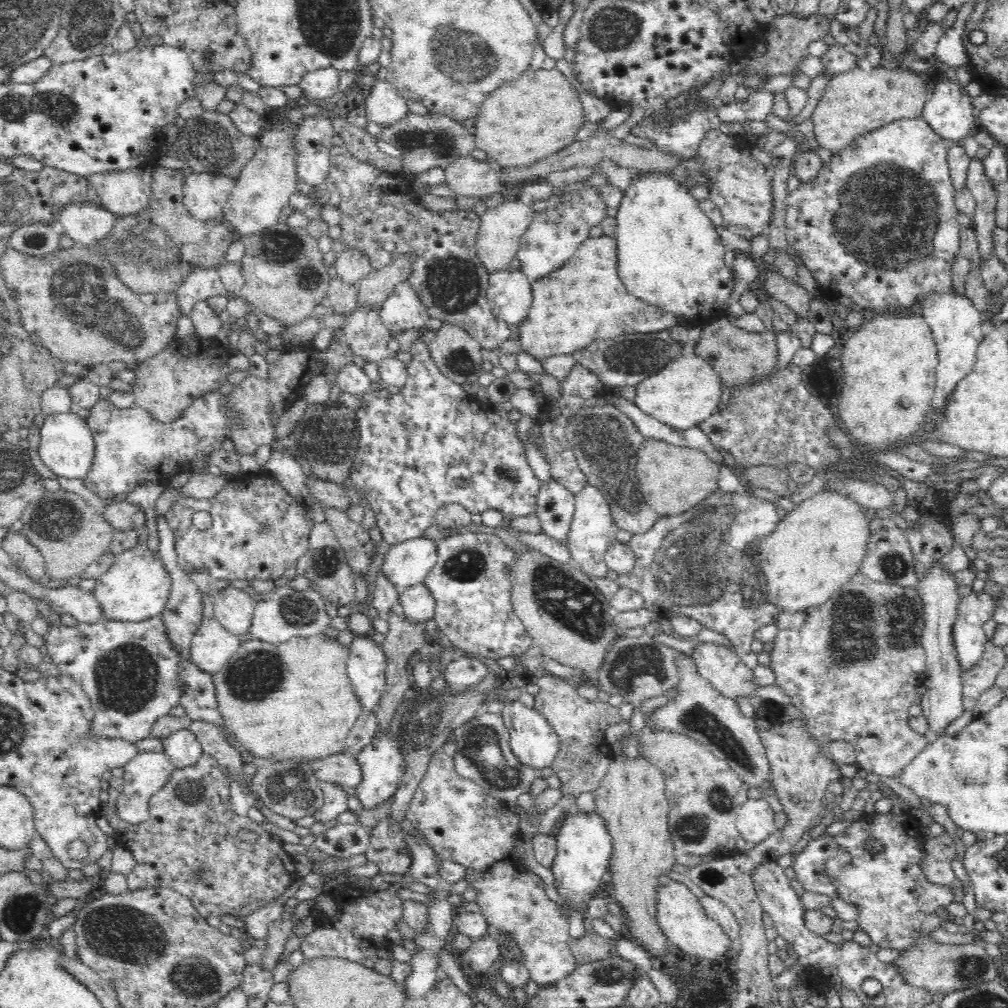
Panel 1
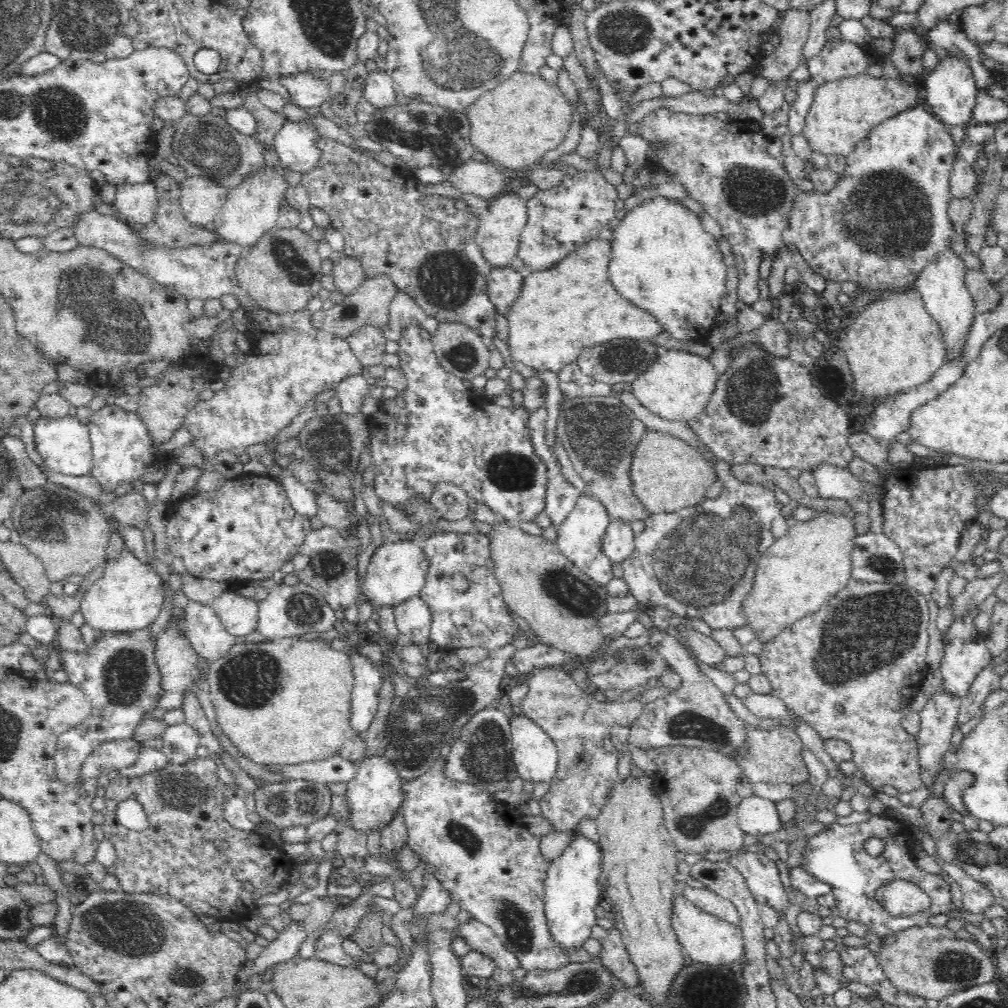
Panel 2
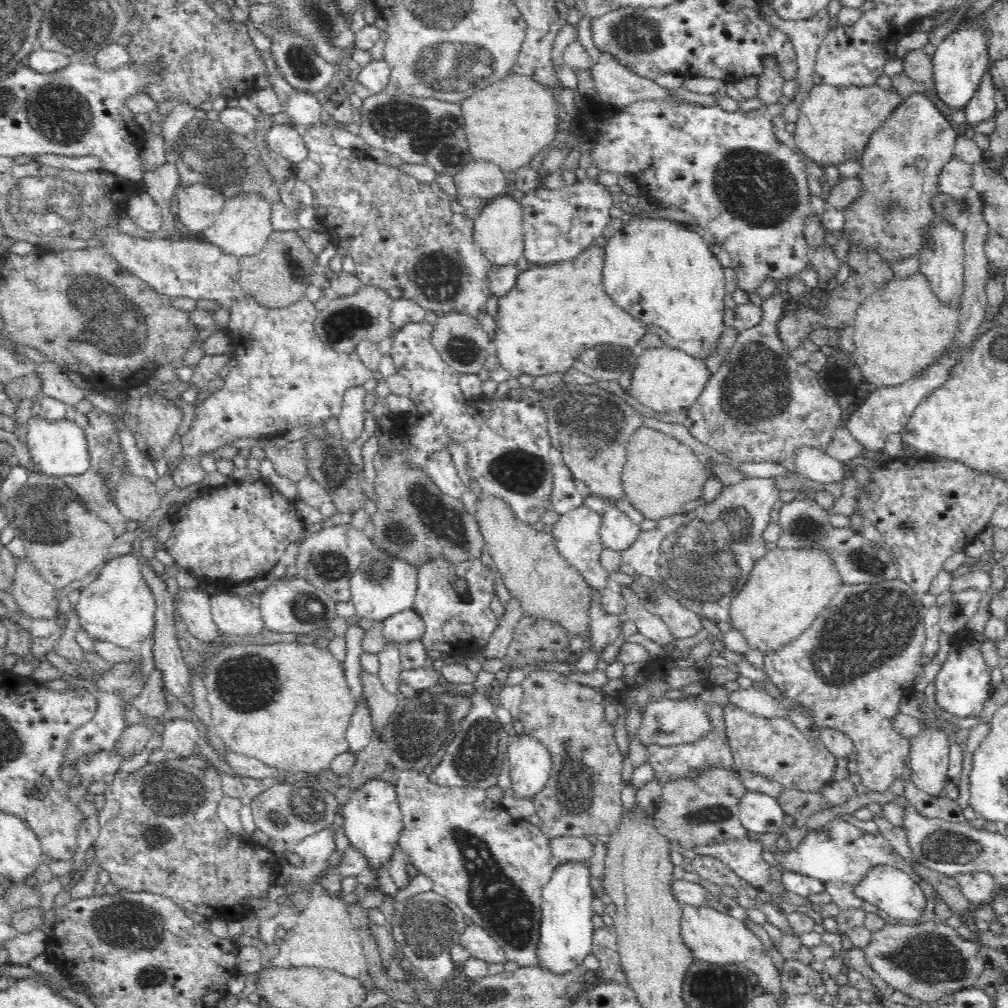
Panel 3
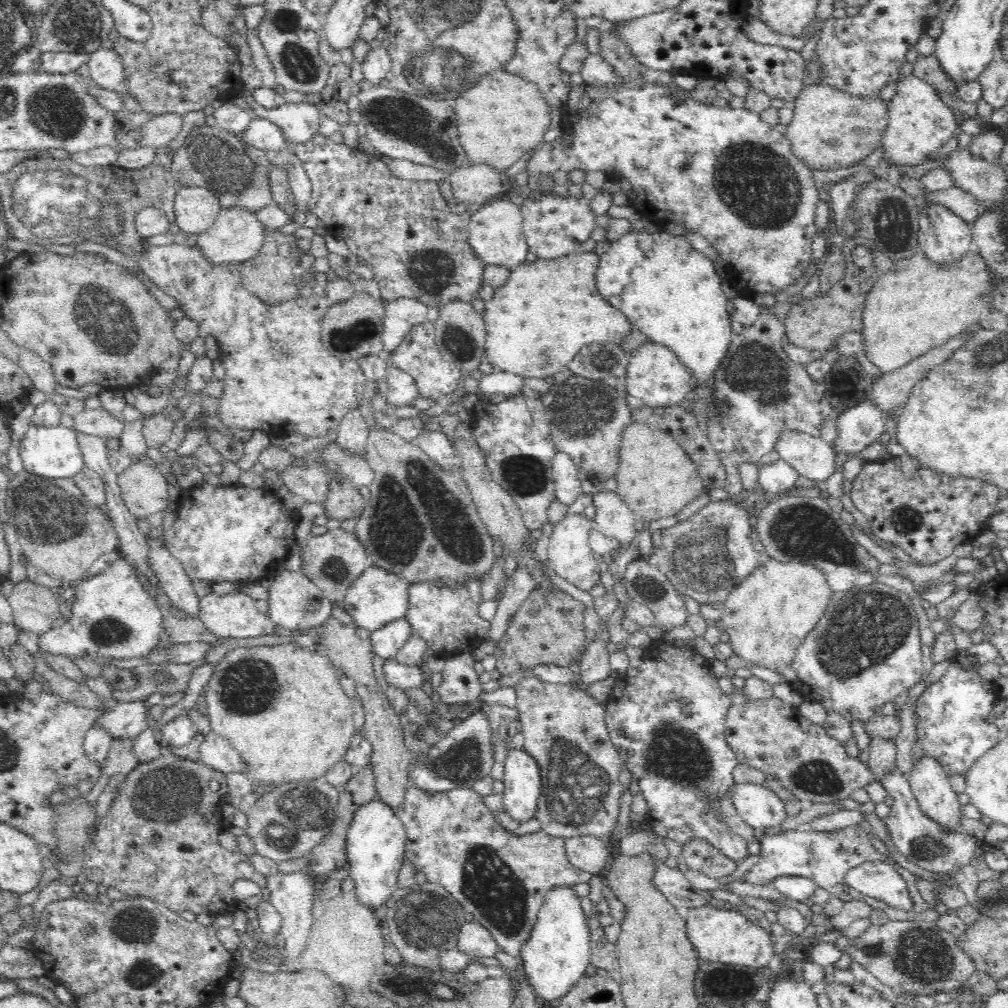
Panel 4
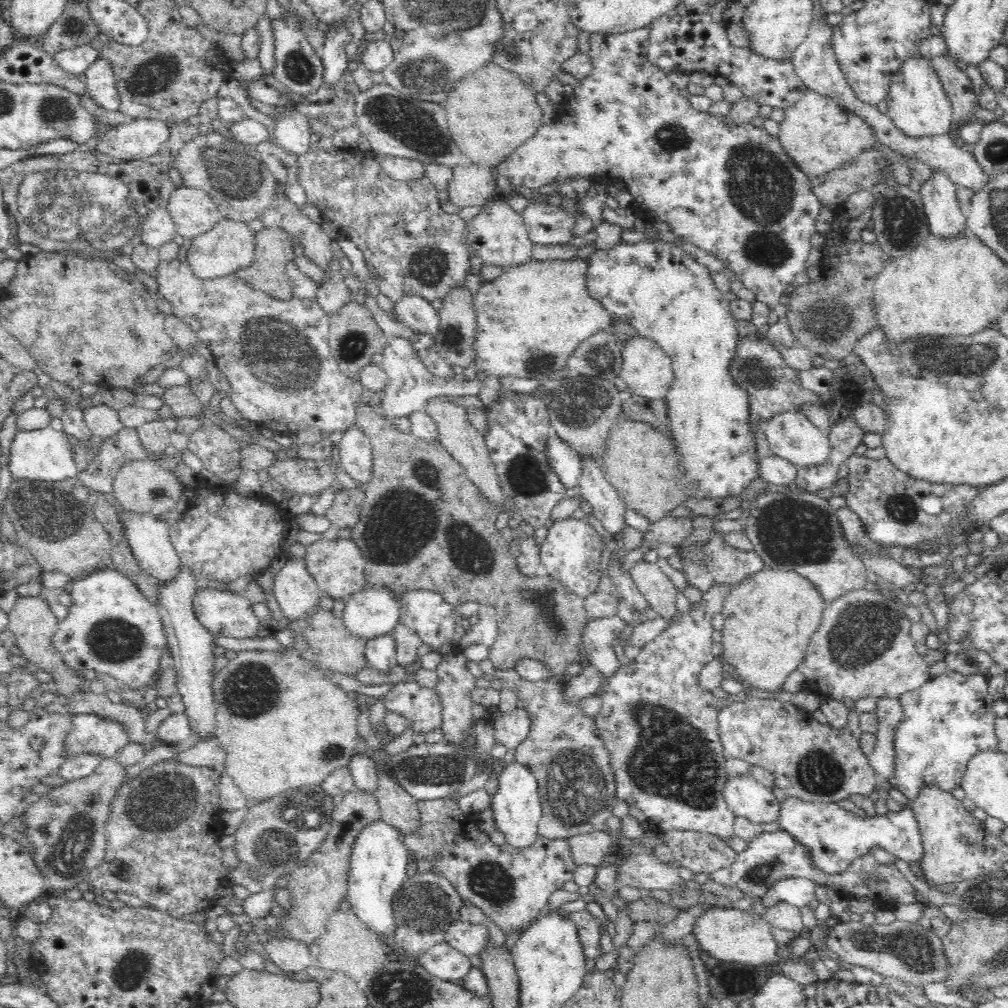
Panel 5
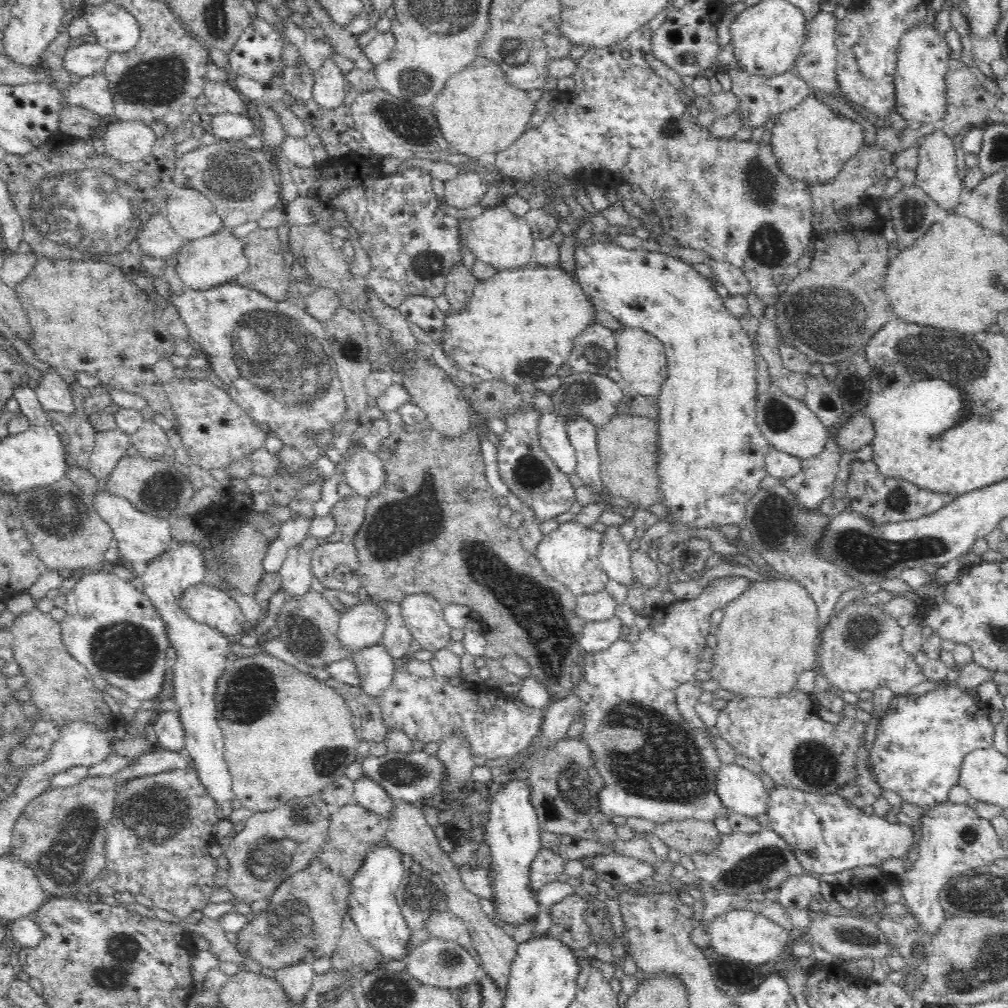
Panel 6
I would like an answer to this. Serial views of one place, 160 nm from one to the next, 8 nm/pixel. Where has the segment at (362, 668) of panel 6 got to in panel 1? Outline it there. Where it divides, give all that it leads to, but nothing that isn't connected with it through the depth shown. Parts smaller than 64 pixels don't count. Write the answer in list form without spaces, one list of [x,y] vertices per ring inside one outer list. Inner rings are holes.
[[[425,583],[407,589],[399,596],[398,609],[412,626],[426,624],[435,615],[435,601],[426,589]]]

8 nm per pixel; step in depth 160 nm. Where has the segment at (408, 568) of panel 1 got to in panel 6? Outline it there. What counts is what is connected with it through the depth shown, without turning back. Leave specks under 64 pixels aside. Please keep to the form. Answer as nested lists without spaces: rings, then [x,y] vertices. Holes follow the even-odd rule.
[[[364,602],[341,614],[337,637],[341,648],[355,655],[360,650],[381,642],[381,634],[384,631],[385,614],[371,602]]]

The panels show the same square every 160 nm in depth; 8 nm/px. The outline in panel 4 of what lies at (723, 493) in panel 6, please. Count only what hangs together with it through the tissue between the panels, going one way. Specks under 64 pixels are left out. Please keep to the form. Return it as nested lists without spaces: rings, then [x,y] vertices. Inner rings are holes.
[[[663,228],[656,232],[648,232],[648,229],[628,232],[626,236],[609,242],[606,252],[598,257],[596,288],[604,301],[628,316],[631,325],[638,327],[649,341],[672,350],[684,365],[684,369],[690,373],[692,386],[685,394],[689,413],[701,425],[710,420],[728,418],[732,405],[728,401],[718,401],[718,397],[714,395],[716,389],[712,387],[720,364],[727,358],[733,334],[731,315],[726,308],[728,300],[722,291],[724,278],[716,273],[714,262],[693,249],[686,237],[672,234]]]

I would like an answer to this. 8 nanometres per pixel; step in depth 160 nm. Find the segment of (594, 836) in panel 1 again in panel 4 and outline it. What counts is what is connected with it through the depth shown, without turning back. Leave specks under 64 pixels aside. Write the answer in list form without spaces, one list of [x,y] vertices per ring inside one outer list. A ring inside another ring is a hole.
[[[558,886],[546,894],[546,904],[539,910],[530,938],[519,952],[520,969],[543,1005],[554,1004],[564,998],[586,974],[586,968],[591,963],[590,931],[580,897],[573,887]]]

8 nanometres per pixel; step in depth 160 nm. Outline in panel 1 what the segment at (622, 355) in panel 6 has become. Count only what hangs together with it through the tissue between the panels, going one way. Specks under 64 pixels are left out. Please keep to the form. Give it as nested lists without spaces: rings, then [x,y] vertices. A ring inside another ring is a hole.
[[[676,355],[668,364],[635,386],[635,403],[646,414],[679,429],[698,427],[712,416],[721,396],[721,377],[700,355]]]

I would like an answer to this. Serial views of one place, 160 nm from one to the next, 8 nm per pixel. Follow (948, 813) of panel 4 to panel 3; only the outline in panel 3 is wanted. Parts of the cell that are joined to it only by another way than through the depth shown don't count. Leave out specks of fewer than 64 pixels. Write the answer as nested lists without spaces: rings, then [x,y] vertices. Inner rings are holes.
[[[922,727],[920,734],[912,739],[910,754],[908,754],[908,776],[928,797],[940,799],[946,790],[950,747],[948,735],[938,728]]]

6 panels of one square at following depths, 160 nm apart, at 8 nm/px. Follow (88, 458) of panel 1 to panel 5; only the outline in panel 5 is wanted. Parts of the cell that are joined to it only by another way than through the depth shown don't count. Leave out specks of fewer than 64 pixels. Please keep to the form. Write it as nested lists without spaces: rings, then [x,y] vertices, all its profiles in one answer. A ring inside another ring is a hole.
[[[51,426],[38,430],[18,431],[8,450],[8,472],[13,480],[60,482],[78,477],[80,472],[74,464],[73,441],[64,431]]]

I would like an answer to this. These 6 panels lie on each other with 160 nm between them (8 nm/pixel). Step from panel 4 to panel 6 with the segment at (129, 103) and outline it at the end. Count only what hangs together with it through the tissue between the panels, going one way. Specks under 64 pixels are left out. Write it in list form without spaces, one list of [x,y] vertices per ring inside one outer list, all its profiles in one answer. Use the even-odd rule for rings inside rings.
[[[102,72],[82,77],[80,82],[74,82],[61,91],[61,95],[65,104],[84,108],[102,118],[114,113],[109,82]]]

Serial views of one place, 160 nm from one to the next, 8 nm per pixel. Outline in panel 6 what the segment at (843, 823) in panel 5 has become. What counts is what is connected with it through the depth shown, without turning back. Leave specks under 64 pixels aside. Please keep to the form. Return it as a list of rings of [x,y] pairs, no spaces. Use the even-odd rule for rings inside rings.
[[[776,785],[768,792],[769,829],[792,848],[804,873],[837,874],[857,867],[881,869],[886,860],[905,859],[917,837],[913,828],[903,823],[892,824],[885,818],[868,815],[856,809],[850,800],[836,794],[819,794],[800,788]]]

